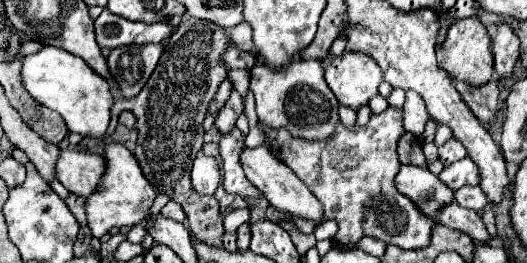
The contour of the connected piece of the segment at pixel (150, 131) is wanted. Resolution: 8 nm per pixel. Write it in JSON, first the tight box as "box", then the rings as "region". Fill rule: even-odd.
{"box":[110,16,230,246],"region":[[[184,16],[178,30],[168,40],[168,46],[164,48],[164,54],[142,92],[134,98],[118,98],[112,106],[110,120],[112,130],[120,112],[130,110],[136,114],[138,140],[134,156],[144,176],[158,192],[166,192],[184,208],[192,234],[212,246],[222,244],[220,238],[224,232],[224,216],[220,214],[220,204],[216,198],[204,198],[192,190],[190,166],[202,148],[202,122],[208,114],[208,104],[218,92],[220,82],[226,78],[220,56],[228,46],[230,40],[220,26]]]}

